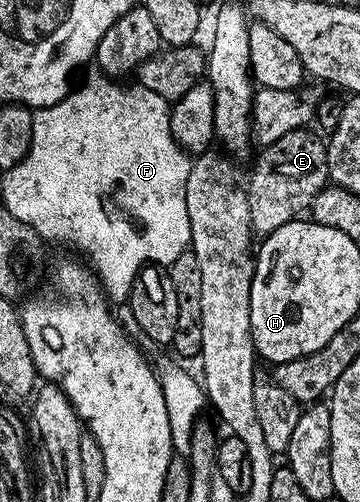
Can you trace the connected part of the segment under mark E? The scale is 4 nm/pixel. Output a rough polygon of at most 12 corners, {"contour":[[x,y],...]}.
{"contour":[[311,130],[266,145],[245,187],[251,227],[302,217],[328,187]]}

